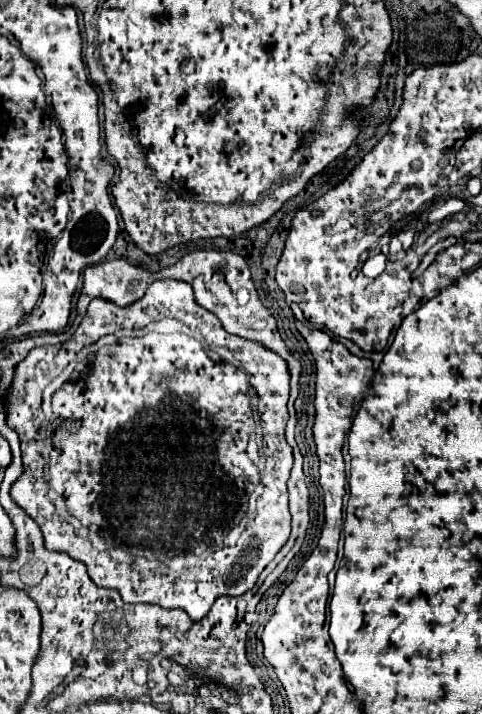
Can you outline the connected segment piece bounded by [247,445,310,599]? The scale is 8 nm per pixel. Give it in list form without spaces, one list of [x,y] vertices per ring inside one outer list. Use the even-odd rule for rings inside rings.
[[[298,445],[297,448],[293,450],[293,456],[293,470],[291,470],[291,478],[289,478],[287,482],[289,510],[292,519],[291,535],[287,542],[289,542],[289,546],[293,546],[293,548],[287,552],[288,554],[285,554],[285,556],[281,558],[281,562],[277,562],[277,564],[275,564],[276,568],[273,568],[273,570],[264,569],[258,577],[255,586],[251,590],[247,591],[253,592],[254,594],[257,591],[257,597],[259,599],[275,583],[275,581],[286,570],[291,560],[298,554],[309,527],[309,490],[307,490],[307,484],[305,484],[303,456],[298,448]]]

